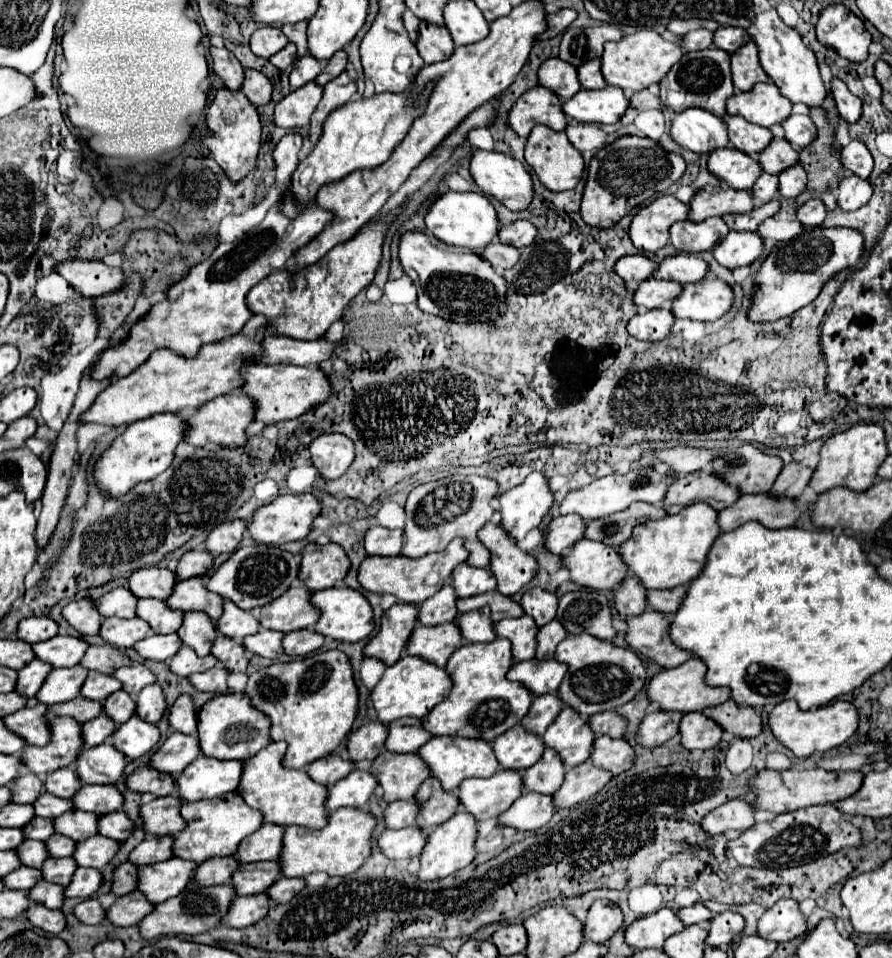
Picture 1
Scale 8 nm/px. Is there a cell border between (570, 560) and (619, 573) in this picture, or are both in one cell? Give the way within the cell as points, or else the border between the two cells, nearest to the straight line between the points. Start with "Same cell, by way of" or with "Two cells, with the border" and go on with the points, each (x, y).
Same cell, by way of (620, 571)

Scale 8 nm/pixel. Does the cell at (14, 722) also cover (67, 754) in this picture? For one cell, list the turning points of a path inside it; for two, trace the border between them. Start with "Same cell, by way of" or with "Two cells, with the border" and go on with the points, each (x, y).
Two cells, with the border (28, 745), (45, 747), (45, 745), (49, 743), (49, 741), (51, 740), (51, 730), (47, 719), (48, 712)

